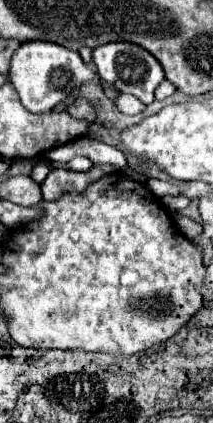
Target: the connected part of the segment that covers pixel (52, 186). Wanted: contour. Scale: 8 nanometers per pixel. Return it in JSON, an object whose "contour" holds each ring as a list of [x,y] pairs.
{"contour":[[[93,165],[85,173],[75,173],[75,171],[67,171],[67,169],[51,169],[49,175],[45,177],[45,181],[41,183],[43,199],[53,201],[53,199],[59,199],[63,193],[83,191],[89,183],[93,183],[99,177],[105,177],[107,173],[113,173],[113,171],[117,171],[117,169],[111,165]]]}

